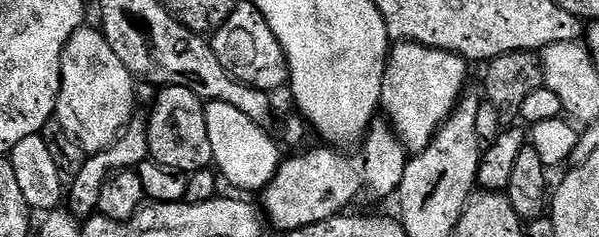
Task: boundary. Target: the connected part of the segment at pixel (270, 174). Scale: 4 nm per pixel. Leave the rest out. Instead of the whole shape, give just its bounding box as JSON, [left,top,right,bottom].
[204,99,283,191]

